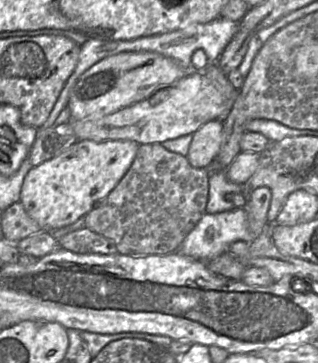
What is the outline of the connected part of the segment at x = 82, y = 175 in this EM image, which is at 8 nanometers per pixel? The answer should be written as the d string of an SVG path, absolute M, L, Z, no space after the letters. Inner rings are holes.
M77 140L56 157L29 170L19 201L41 231L71 225L89 213L117 186L131 167L139 146L130 140Z

